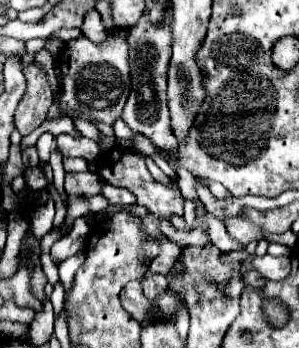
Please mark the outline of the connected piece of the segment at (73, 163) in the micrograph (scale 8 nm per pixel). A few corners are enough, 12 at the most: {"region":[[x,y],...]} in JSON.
{"region":[[63,157],[66,172],[89,171],[83,158]]}

